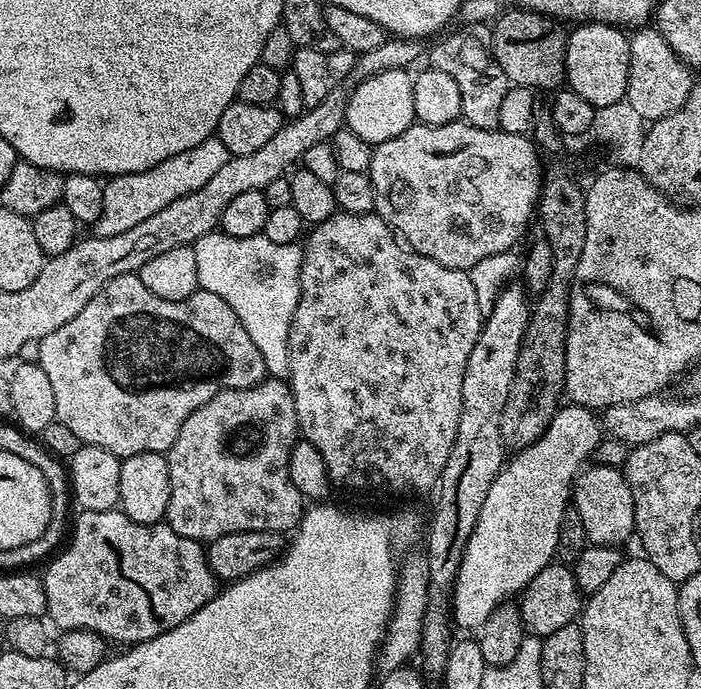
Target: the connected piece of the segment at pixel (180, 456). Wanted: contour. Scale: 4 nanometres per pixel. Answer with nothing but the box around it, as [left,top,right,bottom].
[166,378,306,542]

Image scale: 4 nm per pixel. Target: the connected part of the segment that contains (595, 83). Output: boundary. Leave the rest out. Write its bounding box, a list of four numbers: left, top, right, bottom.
[566,22,630,109]

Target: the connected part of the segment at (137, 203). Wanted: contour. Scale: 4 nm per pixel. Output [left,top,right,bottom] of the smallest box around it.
[94,136,228,236]

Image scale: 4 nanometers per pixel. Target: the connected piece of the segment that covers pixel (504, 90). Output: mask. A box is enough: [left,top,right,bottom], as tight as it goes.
[426,23,509,128]

